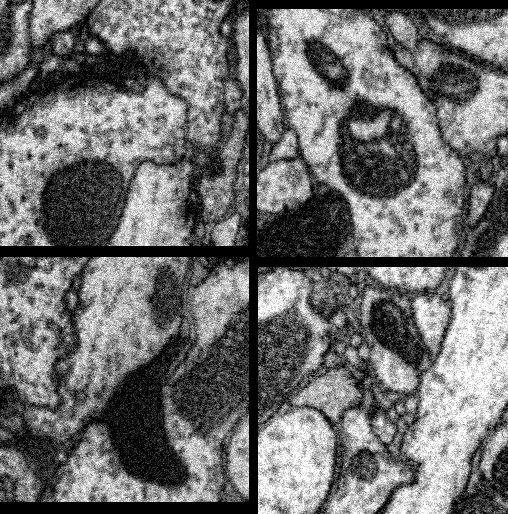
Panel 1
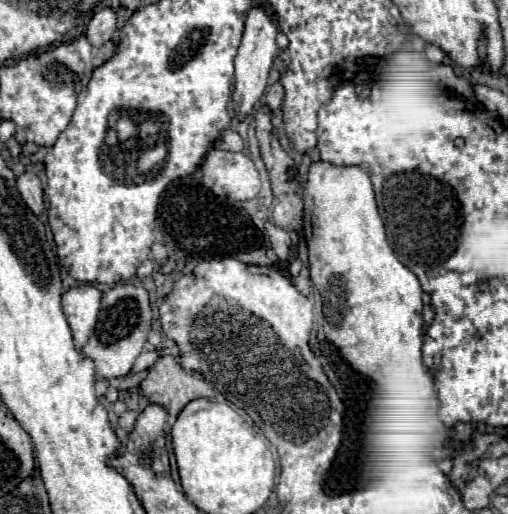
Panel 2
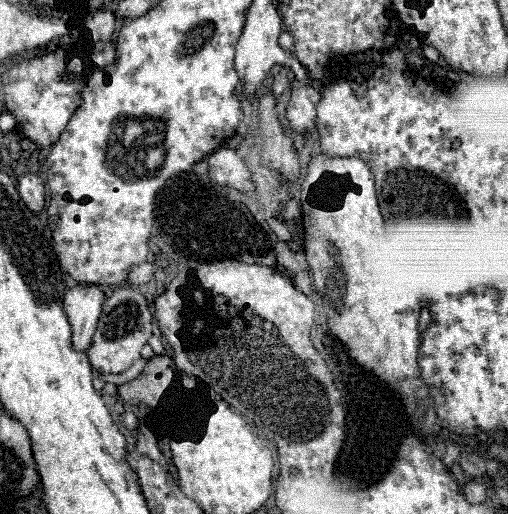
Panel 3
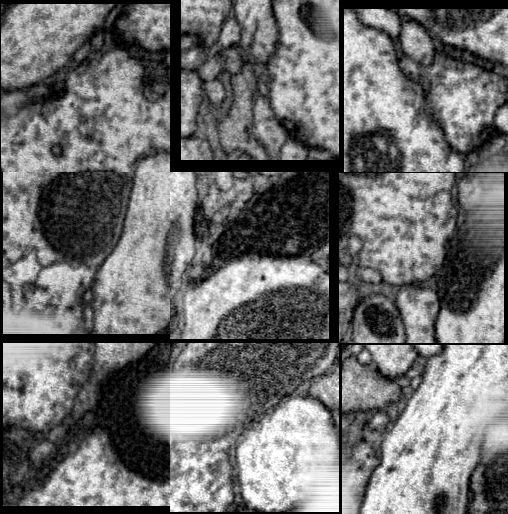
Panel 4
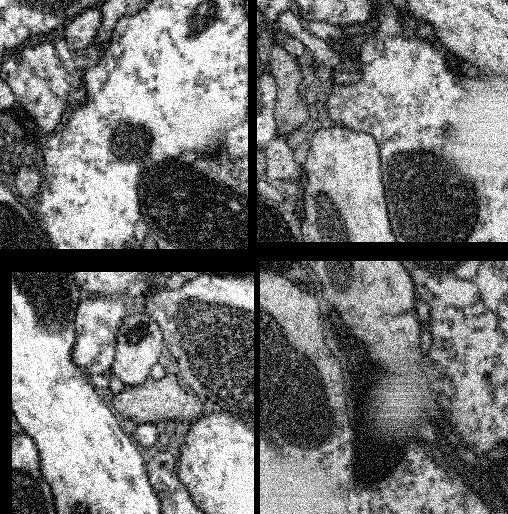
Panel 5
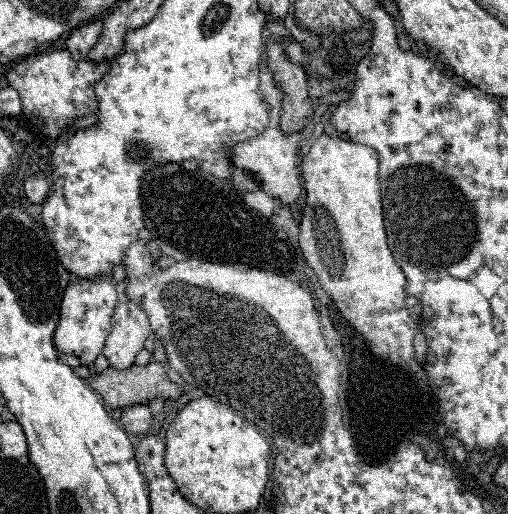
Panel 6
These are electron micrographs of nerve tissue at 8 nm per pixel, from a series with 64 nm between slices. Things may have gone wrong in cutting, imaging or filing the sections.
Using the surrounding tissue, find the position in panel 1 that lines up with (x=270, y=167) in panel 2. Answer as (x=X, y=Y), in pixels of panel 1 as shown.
(x=232, y=155)

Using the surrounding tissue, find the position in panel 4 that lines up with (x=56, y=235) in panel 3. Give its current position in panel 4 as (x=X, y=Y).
(x=446, y=236)

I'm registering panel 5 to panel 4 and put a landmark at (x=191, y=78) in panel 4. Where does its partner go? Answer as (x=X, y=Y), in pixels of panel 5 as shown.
(x=330, y=75)

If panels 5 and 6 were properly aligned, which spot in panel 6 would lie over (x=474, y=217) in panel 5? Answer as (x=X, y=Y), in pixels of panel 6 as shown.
(x=471, y=232)

